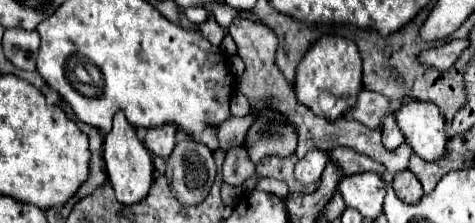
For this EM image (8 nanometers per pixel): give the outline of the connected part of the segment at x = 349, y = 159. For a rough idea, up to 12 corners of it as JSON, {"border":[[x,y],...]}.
{"border":[[336,148],[330,152],[332,162],[346,176],[366,172],[384,174],[384,166],[366,154]]}

